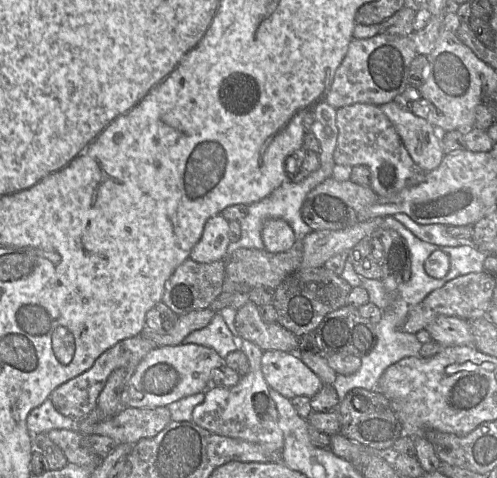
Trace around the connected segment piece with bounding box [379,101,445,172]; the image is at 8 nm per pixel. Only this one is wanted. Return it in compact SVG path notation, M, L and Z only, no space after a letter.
M394 101L379 107L394 125L413 161L427 172L436 169L445 155L438 129Z

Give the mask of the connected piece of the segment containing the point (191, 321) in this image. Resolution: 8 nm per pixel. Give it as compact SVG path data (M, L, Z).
M209 308L193 311L186 315L179 316L175 326L167 334L158 334L145 328L138 336L154 341L158 347L179 345L190 333L206 327L214 315L215 312Z

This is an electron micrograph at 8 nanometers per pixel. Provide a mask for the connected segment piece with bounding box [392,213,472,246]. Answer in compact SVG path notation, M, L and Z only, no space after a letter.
M396 213L392 216L425 242L440 246L460 246L472 244L472 240L455 238L448 234L446 225L420 224L404 213Z

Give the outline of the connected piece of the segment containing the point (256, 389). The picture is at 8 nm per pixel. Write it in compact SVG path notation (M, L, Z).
M241 338L241 350L246 355L249 372L229 388L209 386L204 391L205 399L192 412L192 422L220 436L245 440L265 445L270 450L282 451L283 433L278 425L278 411L269 394L268 386L261 371L263 350L256 344Z

